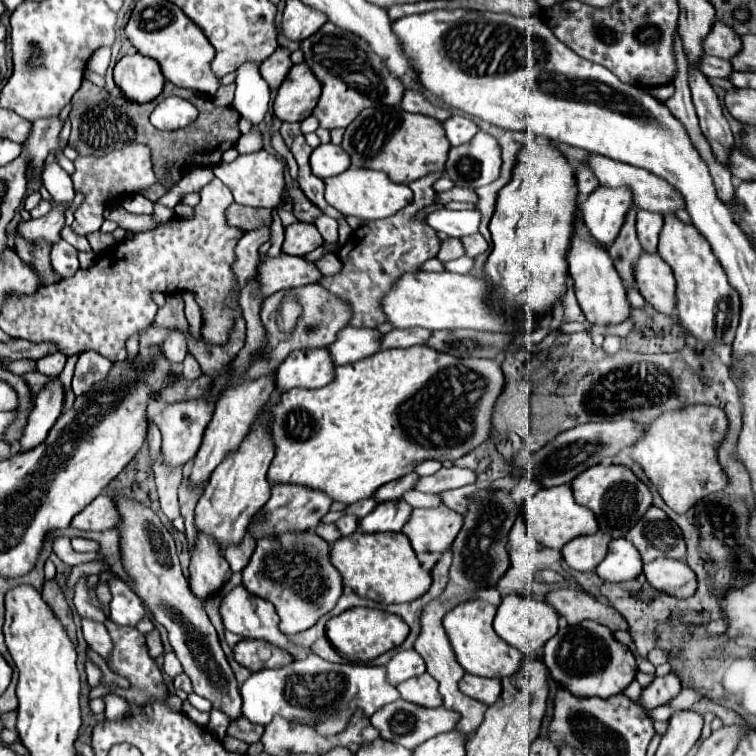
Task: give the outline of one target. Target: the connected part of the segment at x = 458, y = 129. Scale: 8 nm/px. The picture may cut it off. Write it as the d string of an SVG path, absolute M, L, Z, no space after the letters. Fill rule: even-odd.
M453 114L449 120L443 122L443 128L451 146L461 146L479 132L479 126L463 114Z

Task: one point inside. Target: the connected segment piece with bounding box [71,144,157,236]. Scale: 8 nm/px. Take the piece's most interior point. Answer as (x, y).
(123, 172)

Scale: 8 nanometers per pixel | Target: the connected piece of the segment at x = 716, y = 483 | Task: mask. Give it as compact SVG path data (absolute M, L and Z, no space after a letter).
M687 406L663 414L651 426L647 434L635 446L631 456L639 462L651 482L657 486L665 504L683 514L701 498L727 488L729 478L717 460L717 446L727 436L727 416L717 406Z

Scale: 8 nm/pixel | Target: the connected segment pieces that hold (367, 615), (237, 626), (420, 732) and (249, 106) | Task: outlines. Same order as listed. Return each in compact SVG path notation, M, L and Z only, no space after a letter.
M349 608L347 612L333 616L327 622L325 632L331 644L337 648L337 652L351 662L369 662L381 656L383 652L401 646L409 634L403 618L399 618L397 614L389 614L385 610L373 610L373 608Z
M235 586L233 590L229 590L223 600L221 600L221 606L219 606L219 614L221 614L221 620L223 620L223 626L225 630L233 632L233 634L239 634L243 638L257 638L257 640L265 640L273 646L279 646L281 650L289 652L293 658L305 658L307 654L311 654L311 648L303 648L303 646L295 646L281 630L279 630L279 616L277 616L277 610L271 602L259 598L259 596L253 596L249 594L243 586Z
M397 700L397 702L391 702L387 706L383 706L383 710L377 710L373 716L371 716L371 724L381 732L381 738L383 740L391 740L391 742L397 742L409 750L417 748L419 744L423 744L425 740L437 736L437 734L443 734L443 732L449 732L457 726L459 722L459 714L453 712L453 710L447 710L445 706L439 706L439 708L423 708L423 706L417 706L413 702L407 702L407 700Z
M243 64L237 70L237 78L235 78L237 90L235 90L235 100L233 106L239 110L241 118L247 118L251 124L261 124L267 110L269 110L269 86L267 82L261 78L257 64Z

